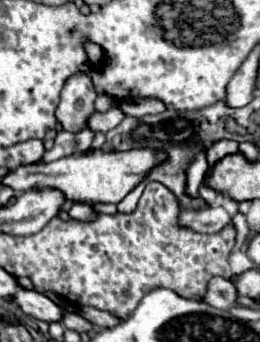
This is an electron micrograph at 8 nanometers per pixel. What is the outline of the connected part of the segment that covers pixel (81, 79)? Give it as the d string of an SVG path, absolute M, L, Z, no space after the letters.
M80 72L68 78L60 92L60 104L56 108L56 118L64 126L64 130L76 132L86 126L88 118L94 112L96 90L88 74Z

